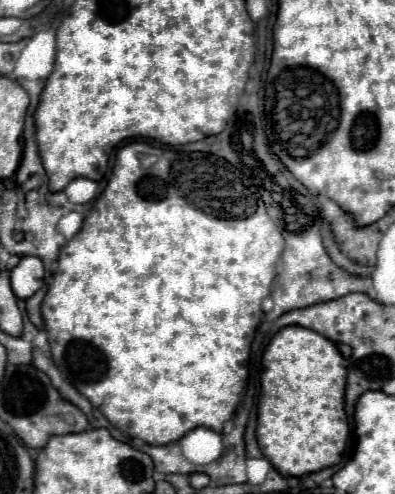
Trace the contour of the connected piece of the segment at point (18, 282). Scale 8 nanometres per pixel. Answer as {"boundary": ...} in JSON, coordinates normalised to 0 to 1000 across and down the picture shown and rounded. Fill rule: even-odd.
{"boundary":[[[56,518],[46,538],[25,551],[25,579],[35,599],[66,607],[76,603],[101,579],[111,563],[111,534],[101,522]]]}

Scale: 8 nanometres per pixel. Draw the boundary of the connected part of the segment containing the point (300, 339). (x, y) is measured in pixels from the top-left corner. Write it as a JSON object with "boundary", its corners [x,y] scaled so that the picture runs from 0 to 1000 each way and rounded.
{"boundary":[[[765,660],[714,664],[673,700],[663,721],[648,887],[668,927],[699,947],[704,960],[759,968],[861,935],[876,891],[886,883],[886,862],[871,834],[876,749],[866,741],[866,729],[871,725],[846,692]]]}

